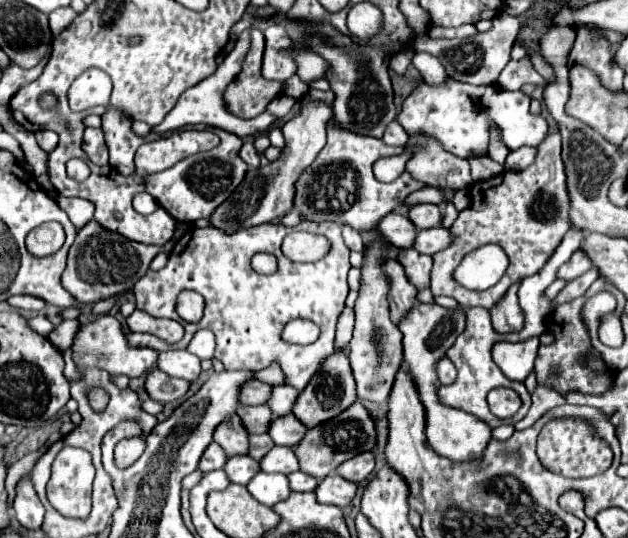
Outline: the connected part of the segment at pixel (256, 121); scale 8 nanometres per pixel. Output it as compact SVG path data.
M249 30L239 36L235 48L225 56L223 64L213 72L213 76L209 76L209 78L205 78L203 82L199 82L197 86L189 88L189 90L179 98L177 106L163 118L163 122L157 124L157 126L153 126L153 132L171 132L171 130L177 130L177 128L181 128L181 126L185 126L185 124L207 124L207 126L215 126L215 128L233 132L233 134L237 134L239 138L249 136L249 134L265 132L265 130L277 120L275 116L263 112L263 114L259 114L259 116L253 118L253 120L233 118L233 114L229 114L229 112L225 110L225 102L223 102L223 90L225 90L225 86L231 82L231 78L237 76L237 72L241 70L241 62L243 62L243 56L245 56L247 48L249 48Z

